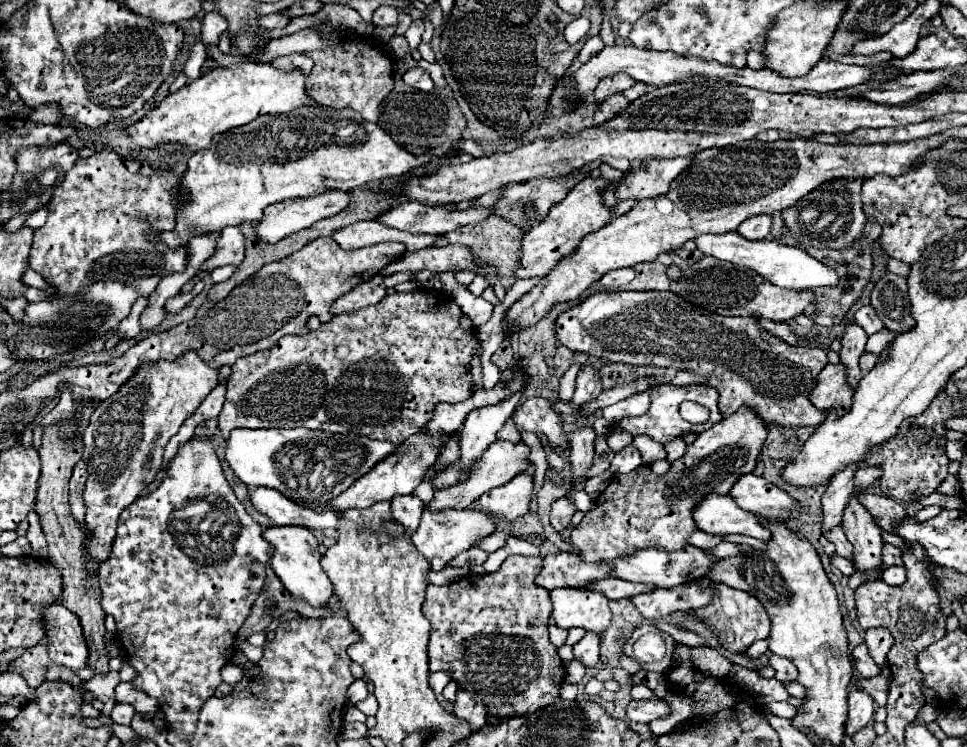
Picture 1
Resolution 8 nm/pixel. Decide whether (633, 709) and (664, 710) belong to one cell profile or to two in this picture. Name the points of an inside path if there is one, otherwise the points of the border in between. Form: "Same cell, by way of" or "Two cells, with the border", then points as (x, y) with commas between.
Same cell, by way of (647, 709)

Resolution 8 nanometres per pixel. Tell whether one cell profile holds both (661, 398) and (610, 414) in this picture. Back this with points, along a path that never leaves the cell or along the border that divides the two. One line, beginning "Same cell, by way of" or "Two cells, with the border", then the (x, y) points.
Two cells, with the border (616, 423), (626, 418), (640, 417), (646, 415), (646, 412), (650, 409), (651, 404), (651, 396), (649, 391)

